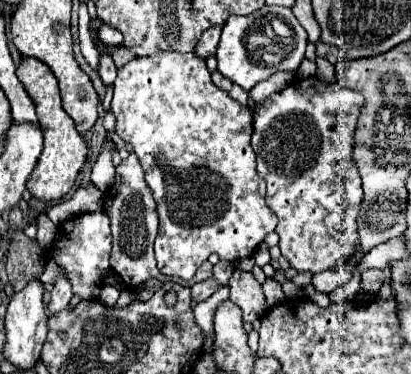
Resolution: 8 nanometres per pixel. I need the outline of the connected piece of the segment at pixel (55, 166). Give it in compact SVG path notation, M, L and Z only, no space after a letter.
M23 59L21 65L17 67L17 77L35 103L39 127L43 129L43 139L45 139L41 157L27 181L27 189L33 197L37 197L45 203L55 203L61 197L65 197L71 191L71 187L75 185L77 173L83 167L85 157L87 157L87 145L85 145L83 137L77 133L73 119L63 111L57 79L45 63L41 63L37 59Z

